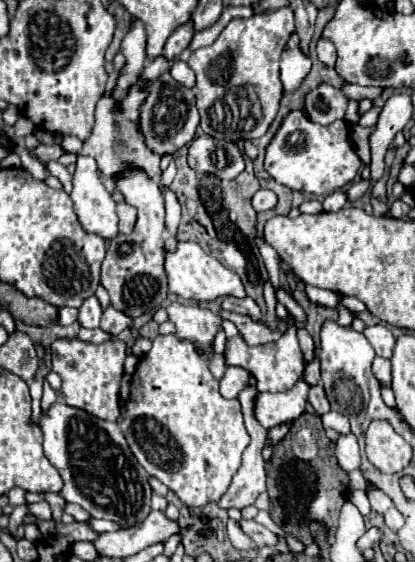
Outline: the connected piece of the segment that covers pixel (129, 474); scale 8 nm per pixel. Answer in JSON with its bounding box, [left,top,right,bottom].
[40,402,152,528]

